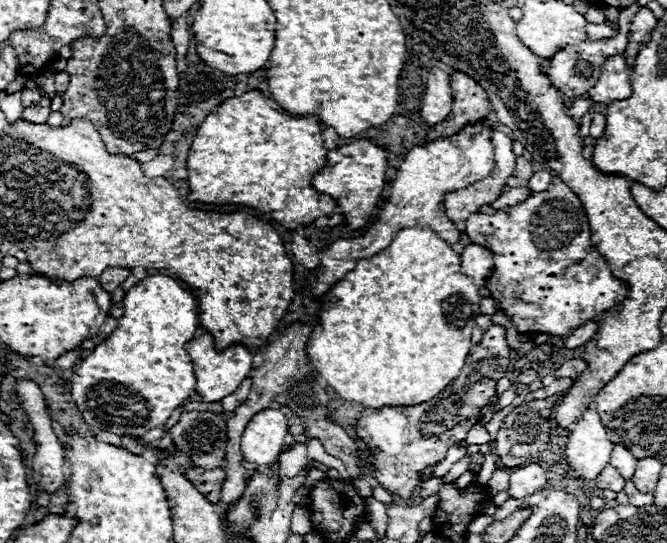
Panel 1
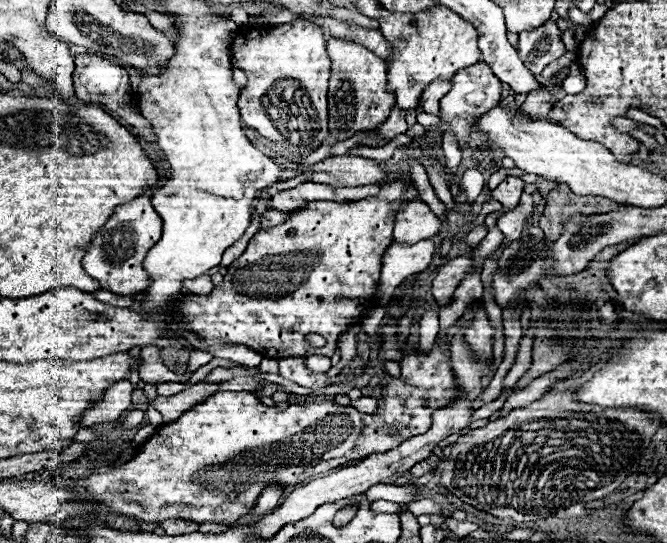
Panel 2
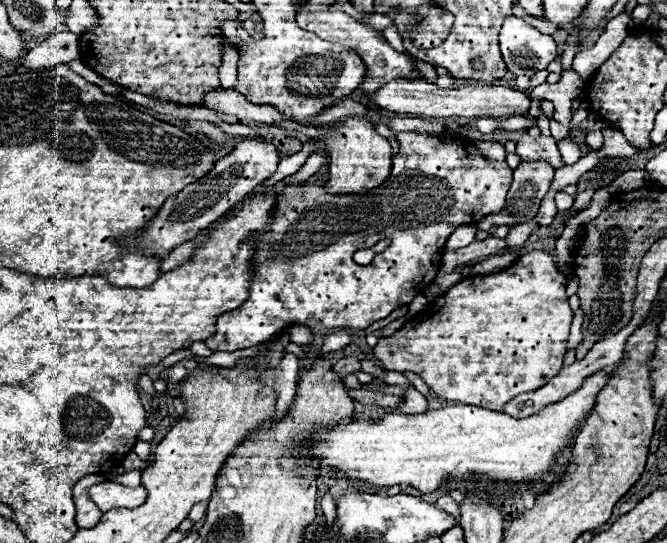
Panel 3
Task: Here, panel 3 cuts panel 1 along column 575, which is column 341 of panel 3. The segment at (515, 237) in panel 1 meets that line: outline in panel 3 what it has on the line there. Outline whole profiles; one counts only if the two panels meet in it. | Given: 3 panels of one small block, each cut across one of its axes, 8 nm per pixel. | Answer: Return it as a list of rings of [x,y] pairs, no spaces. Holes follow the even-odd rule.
[[[400,132],[398,136],[398,142],[400,142],[400,150],[398,154],[392,158],[392,170],[390,170],[390,176],[388,176],[388,182],[386,184],[380,184],[380,188],[372,188],[370,192],[364,192],[360,196],[350,196],[350,194],[328,194],[324,184],[322,182],[302,182],[302,184],[288,184],[284,188],[284,192],[280,194],[278,198],[278,208],[270,220],[270,228],[262,234],[254,234],[252,236],[252,264],[254,264],[254,278],[250,280],[250,290],[248,290],[248,298],[236,308],[236,310],[230,310],[222,316],[218,316],[216,320],[216,334],[212,338],[206,340],[206,346],[212,350],[212,352],[234,352],[234,350],[242,350],[242,348],[250,348],[250,346],[258,346],[258,344],[264,344],[268,340],[272,340],[274,336],[278,336],[284,328],[290,328],[294,324],[304,324],[308,326],[312,332],[322,332],[322,334],[328,334],[324,330],[340,330],[340,328],[356,328],[356,330],[364,330],[368,328],[372,322],[376,320],[382,320],[386,318],[392,310],[396,310],[398,306],[402,304],[408,304],[412,302],[418,294],[422,294],[430,284],[432,280],[436,278],[438,270],[440,270],[440,258],[442,258],[442,250],[444,250],[444,244],[448,240],[448,236],[458,228],[458,226],[474,226],[478,224],[484,216],[488,214],[494,214],[494,212],[500,212],[502,206],[504,206],[504,200],[506,200],[506,192],[510,188],[510,182],[512,182],[512,170],[508,168],[506,162],[490,162],[486,160],[482,154],[478,154],[476,146],[472,144],[472,140],[468,138],[456,138],[456,136],[450,136],[450,134],[438,134],[438,136],[432,136],[432,134],[416,134],[416,132]],[[384,238],[392,238],[392,244],[384,250],[384,252],[378,252],[372,260],[372,264],[368,266],[360,266],[352,260],[354,252],[358,250],[364,250],[364,248],[372,248],[376,246],[376,242],[384,240]]]

